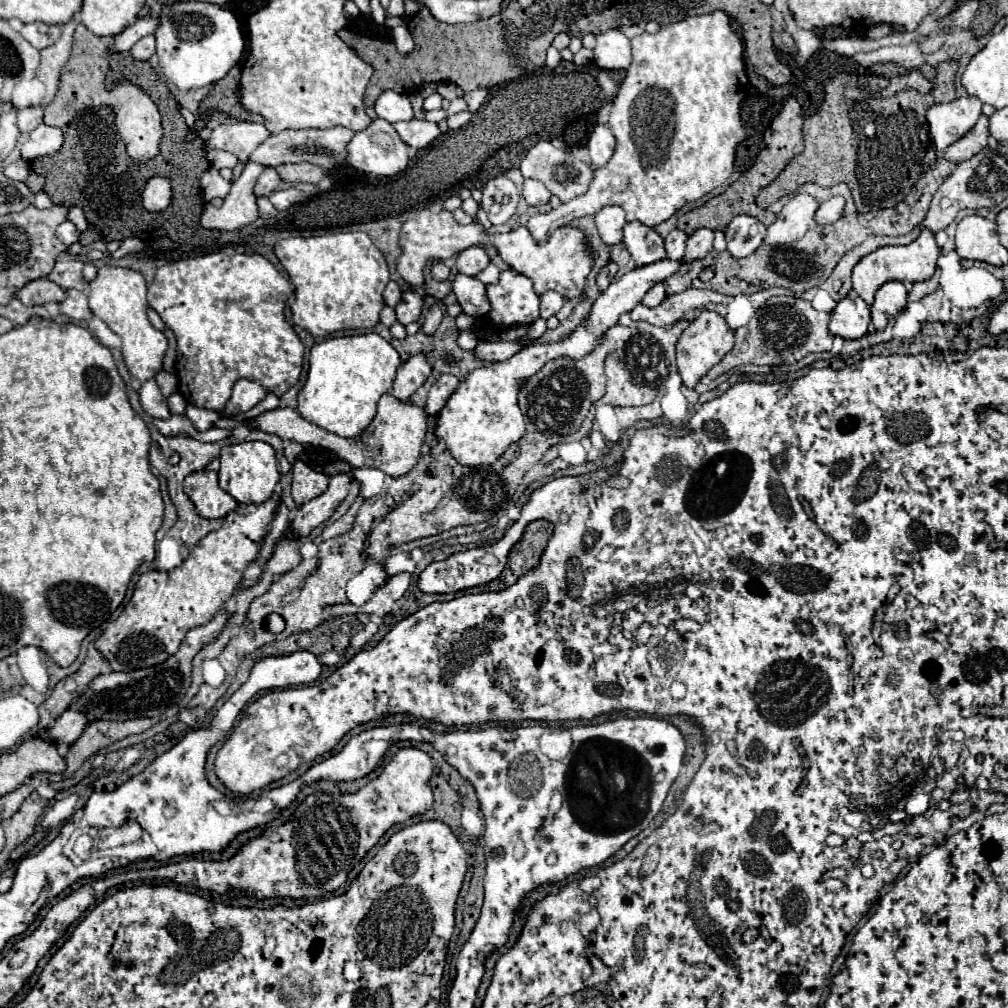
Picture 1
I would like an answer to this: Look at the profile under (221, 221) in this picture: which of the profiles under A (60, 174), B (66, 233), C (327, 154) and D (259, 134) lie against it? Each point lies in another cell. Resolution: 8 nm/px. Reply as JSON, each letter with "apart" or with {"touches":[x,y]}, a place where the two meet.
{"A":{"touches":[202,225]},"B":"apart","C":{"touches":[258,162]},"D":{"touches":[241,172]}}

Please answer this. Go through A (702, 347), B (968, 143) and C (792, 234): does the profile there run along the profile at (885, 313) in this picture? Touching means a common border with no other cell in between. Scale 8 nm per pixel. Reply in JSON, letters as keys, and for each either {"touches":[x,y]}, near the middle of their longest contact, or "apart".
{"A":"apart","B":"apart","C":"apart"}

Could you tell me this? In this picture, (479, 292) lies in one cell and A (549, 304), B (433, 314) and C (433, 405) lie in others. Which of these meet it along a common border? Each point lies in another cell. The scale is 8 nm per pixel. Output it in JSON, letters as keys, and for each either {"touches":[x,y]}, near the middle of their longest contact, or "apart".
{"A":"apart","B":"apart","C":"apart"}

